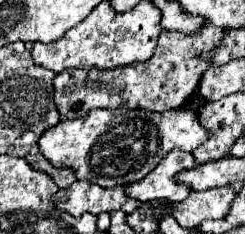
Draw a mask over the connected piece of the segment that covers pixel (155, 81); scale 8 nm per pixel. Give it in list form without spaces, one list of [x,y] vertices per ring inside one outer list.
[[[205,24],[199,32],[183,36],[183,32],[163,30],[155,48],[155,54],[141,64],[127,64],[123,68],[99,70],[99,68],[67,68],[53,80],[55,106],[63,118],[81,118],[93,108],[127,108],[127,110],[151,110],[165,112],[179,108],[187,96],[199,84],[209,64],[201,64],[197,58],[201,52],[215,48],[223,38],[223,28]]]

